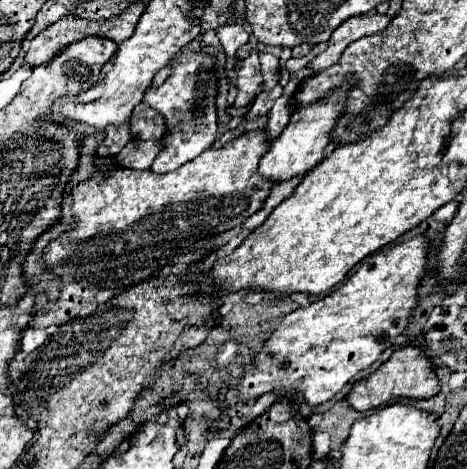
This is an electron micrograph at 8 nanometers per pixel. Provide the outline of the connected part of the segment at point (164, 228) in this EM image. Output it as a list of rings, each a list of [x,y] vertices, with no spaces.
[[[253,130],[241,134],[221,148],[209,146],[197,160],[191,160],[167,174],[155,174],[153,170],[119,168],[109,178],[95,176],[87,182],[81,182],[73,190],[73,212],[77,224],[73,230],[65,232],[61,238],[47,246],[43,254],[47,272],[53,272],[63,282],[77,282],[81,278],[87,278],[97,288],[127,288],[131,284],[147,280],[161,266],[161,262],[165,264],[173,256],[203,248],[215,236],[241,226],[263,206],[275,184],[269,182],[269,178],[261,178],[257,174],[259,160],[267,154],[267,150],[267,132]]]

